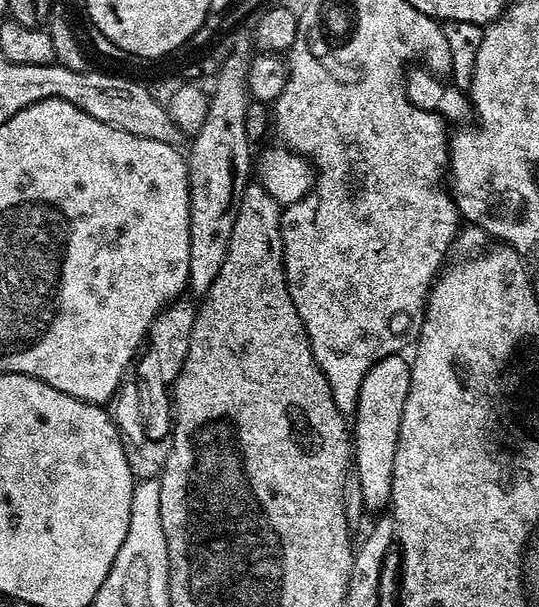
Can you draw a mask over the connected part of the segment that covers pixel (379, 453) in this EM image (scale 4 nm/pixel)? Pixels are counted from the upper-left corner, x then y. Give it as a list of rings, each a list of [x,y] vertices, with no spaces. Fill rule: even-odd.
[[[400,353],[383,357],[362,379],[354,414],[354,480],[358,483],[365,510],[389,508],[392,499],[394,451],[398,451],[398,431],[402,427],[402,407],[410,395],[411,364]]]

